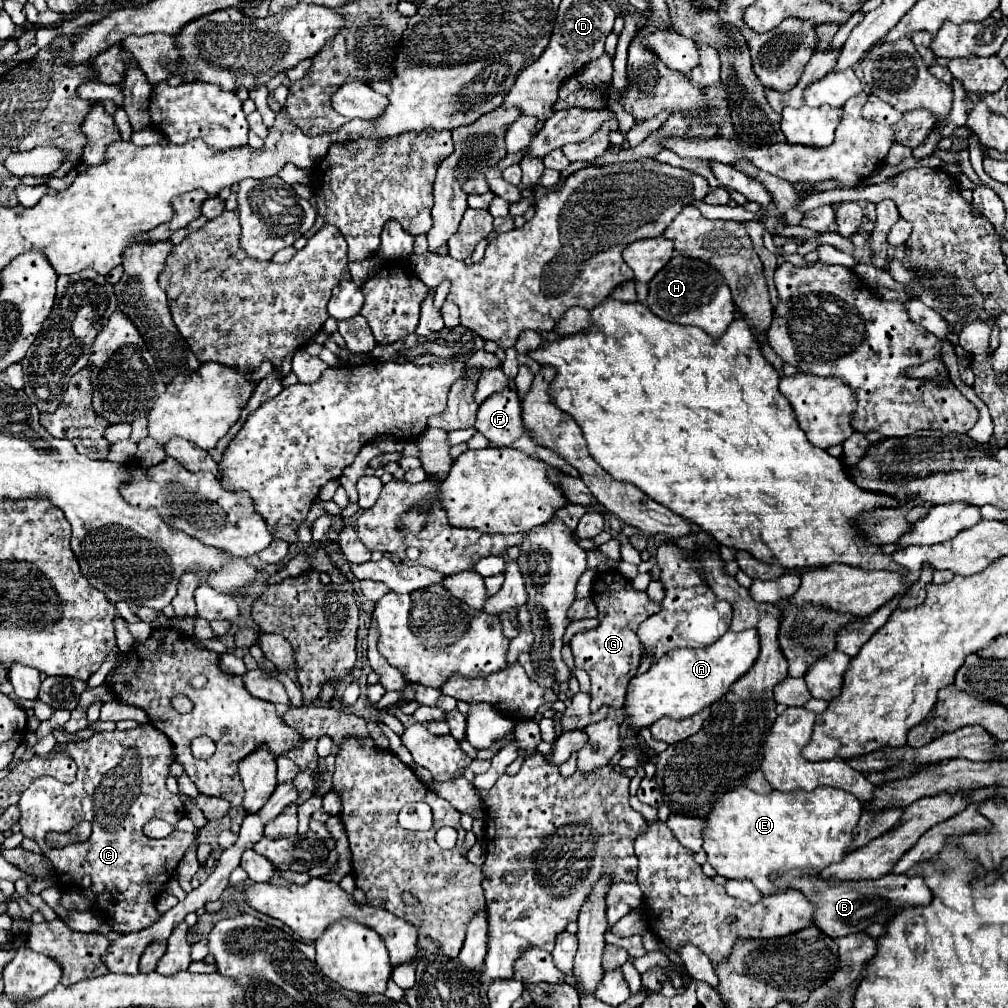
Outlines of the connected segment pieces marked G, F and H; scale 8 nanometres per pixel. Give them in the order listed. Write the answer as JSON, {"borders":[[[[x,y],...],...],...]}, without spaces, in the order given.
{"borders":[[[[607,570],[597,576],[593,584],[593,600],[599,610],[599,628],[575,634],[569,645],[575,666],[591,676],[591,710],[601,708],[603,704],[621,708],[625,704],[629,672],[633,678],[641,662],[641,644],[635,630],[645,618],[659,610],[659,604],[651,602],[645,592],[633,590],[631,582],[621,576],[619,570]]],[[[509,380],[509,388],[501,394],[487,398],[477,412],[475,428],[493,444],[509,446],[525,434],[521,418],[521,402],[515,392],[515,382]]],[[[675,254],[667,266],[649,282],[647,306],[653,314],[675,324],[691,324],[705,330],[711,338],[721,338],[735,320],[735,304],[723,276],[709,264]]]]}

